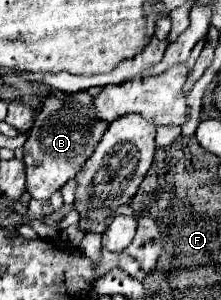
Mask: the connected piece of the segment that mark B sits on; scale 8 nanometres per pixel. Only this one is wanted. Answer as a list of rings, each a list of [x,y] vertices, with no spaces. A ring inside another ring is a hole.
[[[80,90],[74,94],[66,94],[64,100],[50,96],[44,106],[46,114],[38,114],[34,126],[24,142],[24,164],[26,164],[26,190],[32,198],[50,198],[56,190],[60,190],[70,178],[74,178],[84,162],[92,156],[96,144],[102,134],[108,130],[106,120],[92,118],[90,106],[76,106],[82,102],[82,94],[90,94],[88,90]]]

